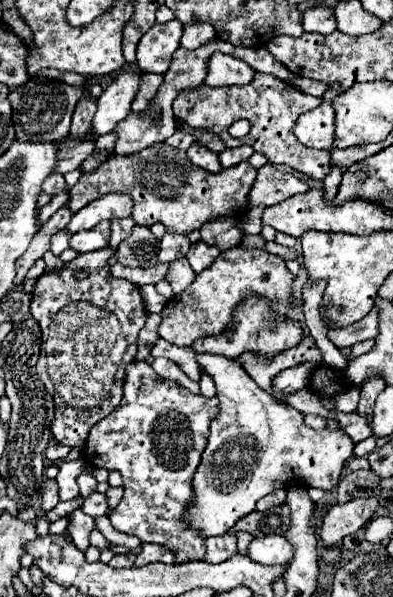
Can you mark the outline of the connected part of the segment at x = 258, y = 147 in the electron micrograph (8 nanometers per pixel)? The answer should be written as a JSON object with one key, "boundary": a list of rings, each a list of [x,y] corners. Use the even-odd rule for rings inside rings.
{"boundary":[[[254,71],[254,79],[248,85],[232,85],[232,87],[198,85],[180,91],[172,103],[172,109],[174,109],[174,117],[180,123],[186,123],[194,129],[214,131],[220,139],[224,139],[226,147],[236,147],[246,143],[254,151],[264,153],[272,165],[288,165],[314,179],[324,179],[330,171],[330,153],[302,145],[292,133],[292,127],[298,121],[298,117],[306,111],[312,111],[320,103],[322,103],[320,97],[306,95],[300,89],[296,89],[292,83],[286,83],[268,73]],[[238,119],[248,119],[252,123],[250,133],[242,139],[234,139],[228,133],[228,127]]]}

